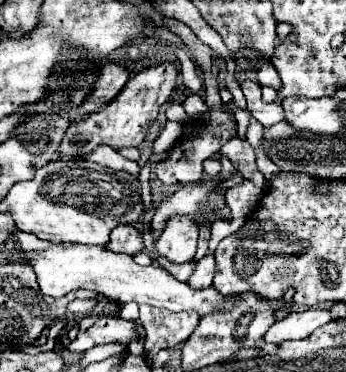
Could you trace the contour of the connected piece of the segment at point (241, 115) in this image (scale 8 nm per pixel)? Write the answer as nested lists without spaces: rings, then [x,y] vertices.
[[[230,101],[227,106],[231,108],[231,111],[234,113],[234,118],[237,122],[237,135],[240,138],[246,139],[246,128],[249,125],[249,120],[252,118],[252,114],[249,110],[241,110],[235,106],[233,101]]]

